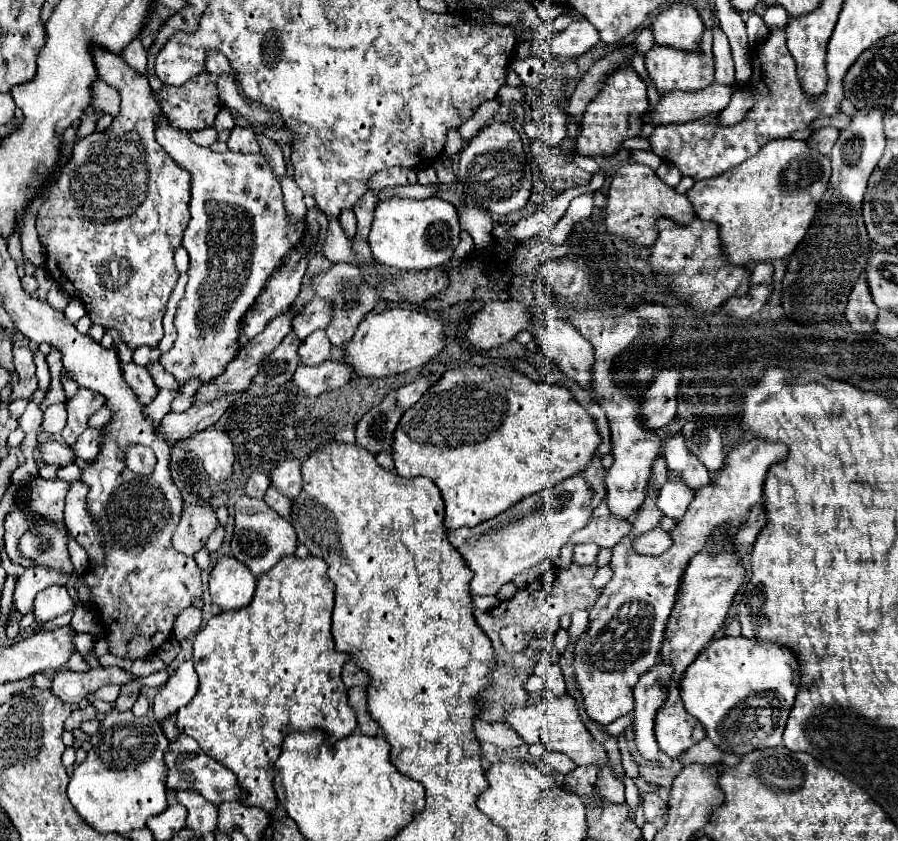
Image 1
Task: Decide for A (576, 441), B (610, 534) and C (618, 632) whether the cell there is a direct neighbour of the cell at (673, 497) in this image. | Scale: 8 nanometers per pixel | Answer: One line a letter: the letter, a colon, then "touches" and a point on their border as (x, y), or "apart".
A: apart
B: apart
C: touches (687, 508)

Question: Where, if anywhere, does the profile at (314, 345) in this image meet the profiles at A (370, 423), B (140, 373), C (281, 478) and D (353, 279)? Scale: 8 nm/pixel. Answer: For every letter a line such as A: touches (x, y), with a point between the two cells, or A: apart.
A: apart
B: apart
C: apart
D: touches (328, 340)

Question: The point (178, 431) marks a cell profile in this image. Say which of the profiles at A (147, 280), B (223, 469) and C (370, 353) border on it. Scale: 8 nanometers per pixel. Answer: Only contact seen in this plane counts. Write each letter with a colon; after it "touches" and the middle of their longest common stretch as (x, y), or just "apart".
A: apart
B: touches (194, 435)
C: apart

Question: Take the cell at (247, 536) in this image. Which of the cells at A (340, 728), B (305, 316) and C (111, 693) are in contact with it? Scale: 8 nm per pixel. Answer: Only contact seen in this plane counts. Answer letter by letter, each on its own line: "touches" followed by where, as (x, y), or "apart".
A: touches (274, 565)
B: apart
C: apart

